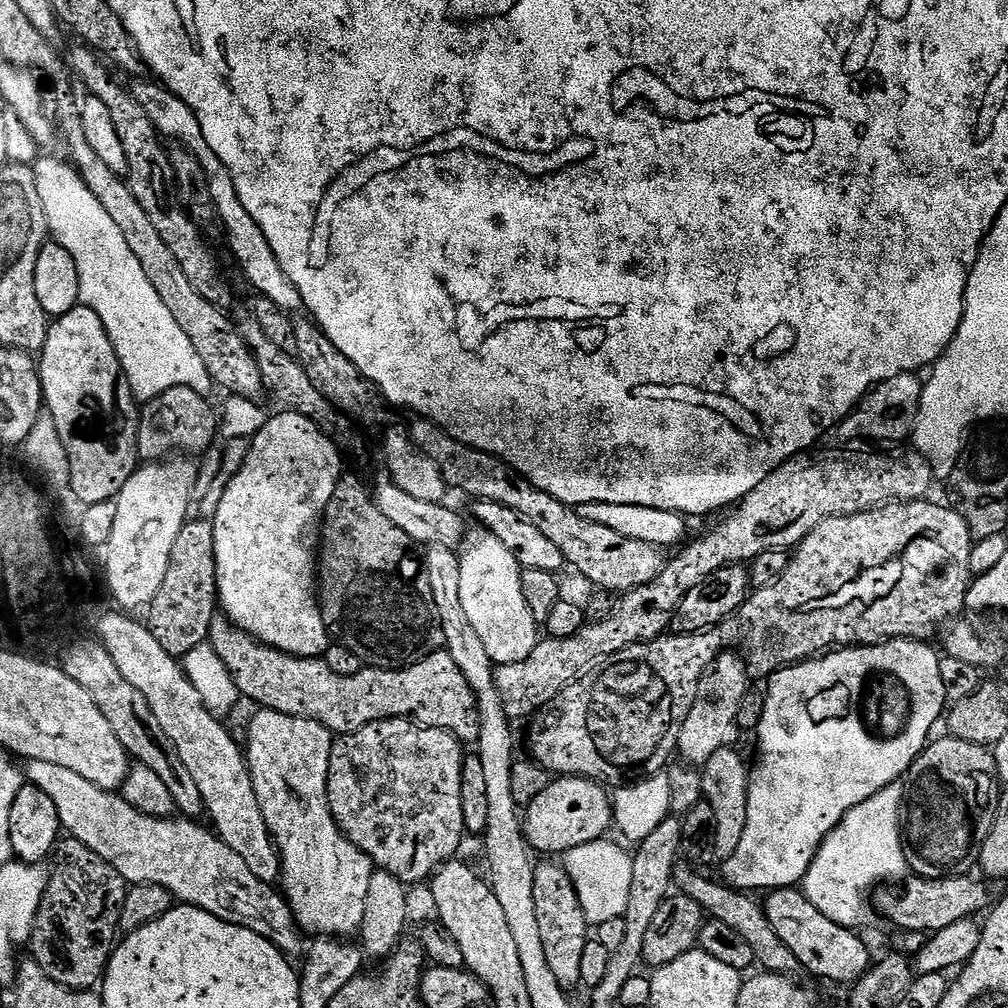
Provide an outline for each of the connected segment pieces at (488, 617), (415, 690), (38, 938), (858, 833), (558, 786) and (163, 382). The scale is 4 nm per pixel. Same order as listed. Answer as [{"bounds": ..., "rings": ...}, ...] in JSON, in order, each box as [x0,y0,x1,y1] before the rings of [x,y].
[{"bounds":[458,526,538,665],"rings":[[[479,526],[473,529],[467,533],[466,543],[459,553],[462,583],[458,594],[462,594],[462,607],[474,630],[478,630],[478,638],[482,638],[482,646],[486,654],[490,654],[493,665],[522,662],[522,658],[530,658],[530,650],[538,643],[538,621],[530,614],[530,606],[526,606],[522,595],[520,563],[492,532]]]},{"bounds":[207,615,480,742],"rings":[[[217,615],[209,628],[207,643],[222,658],[228,673],[236,683],[236,691],[245,701],[252,701],[261,709],[290,714],[298,718],[306,718],[326,726],[333,734],[356,732],[362,726],[373,724],[379,720],[409,719],[421,728],[437,728],[446,730],[461,742],[479,741],[480,715],[476,709],[476,696],[470,690],[466,678],[462,678],[462,670],[454,666],[454,658],[446,650],[430,654],[425,660],[417,660],[403,668],[374,668],[364,666],[353,677],[343,677],[332,673],[330,666],[323,658],[301,658],[262,644],[252,636],[246,635],[237,628],[227,616]]]},{"bounds":[30,838,126,992],"rings":[[[73,838],[61,839],[54,856],[56,865],[51,865],[48,885],[32,927],[30,956],[54,982],[75,992],[92,990],[103,981],[118,940],[126,883],[114,866]]]},{"bounds":[802,783,909,930],"rings":[[[903,783],[886,786],[878,790],[878,794],[866,798],[866,802],[850,809],[840,825],[822,842],[810,870],[804,876],[802,891],[806,899],[814,902],[814,906],[830,918],[830,922],[860,930],[874,916],[870,893],[881,886],[903,881],[909,875],[902,835],[902,809],[905,804],[906,788]]]},{"bounds":[522,776,613,854],"rings":[[[561,776],[553,779],[522,812],[522,827],[524,839],[528,841],[529,849],[533,853],[557,852],[563,854],[572,848],[586,846],[590,842],[601,839],[604,832],[613,827],[613,801],[610,799],[610,792],[603,784],[597,784],[595,780],[587,780],[581,776]]]},{"bounds":[31,155,214,394],"rings":[[[41,155],[31,165],[34,186],[38,186],[42,210],[46,210],[51,239],[70,250],[70,258],[74,258],[74,266],[78,266],[80,304],[102,318],[102,326],[106,326],[106,334],[118,354],[125,381],[133,389],[152,392],[148,394],[159,394],[171,388],[211,393],[214,381],[206,370],[206,362],[198,358],[194,342],[190,342],[182,326],[178,326],[174,314],[170,314],[146,278],[122,230],[118,230],[110,214],[106,214],[102,202],[90,194],[75,168],[61,160]]]}]

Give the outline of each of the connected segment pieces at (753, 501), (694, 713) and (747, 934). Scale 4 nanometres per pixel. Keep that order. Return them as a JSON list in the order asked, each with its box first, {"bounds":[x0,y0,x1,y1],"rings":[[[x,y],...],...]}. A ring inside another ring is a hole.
[{"bounds":[726,448,934,565],"rings":[[[832,448],[829,452],[820,452],[821,450],[808,452],[800,452],[794,458],[790,458],[782,466],[778,466],[778,470],[774,470],[774,474],[770,474],[762,482],[758,482],[758,486],[754,486],[754,490],[750,490],[750,494],[746,494],[744,499],[739,504],[731,509],[728,524],[726,524],[726,531],[734,538],[734,565],[747,565],[748,560],[752,560],[755,556],[760,556],[763,552],[768,552],[771,548],[788,548],[788,550],[795,549],[798,544],[803,542],[808,534],[819,523],[825,522],[827,519],[835,516],[850,516],[856,515],[859,512],[869,511],[871,508],[882,507],[884,504],[891,504],[893,501],[916,501],[923,500],[929,494],[928,491],[932,488],[932,480],[934,481],[934,473],[932,467],[926,463],[919,452],[909,450],[909,452],[900,452],[897,456],[883,456],[883,451],[872,450],[876,452],[843,452],[840,448]]]},{"bounds":[676,650,750,766],"rings":[[[732,650],[721,653],[706,669],[698,682],[698,694],[694,698],[694,706],[690,706],[686,722],[682,722],[682,730],[676,743],[679,759],[683,763],[703,766],[706,762],[710,762],[712,755],[718,754],[718,750],[731,741],[728,739],[736,728],[738,705],[750,690],[748,682],[750,683],[750,675],[745,657]]]},{"bounds":[674,866,801,977],"rings":[[[680,866],[676,869],[674,884],[683,895],[694,898],[698,906],[702,906],[705,917],[723,922],[730,926],[741,936],[746,938],[746,943],[756,952],[756,964],[765,972],[773,972],[779,976],[795,977],[801,971],[798,958],[790,951],[790,946],[778,938],[774,926],[770,926],[770,918],[766,918],[763,907],[751,900],[747,891],[733,888],[731,884],[725,884],[719,879],[711,880],[708,876],[703,876],[703,871],[692,866]]]}]

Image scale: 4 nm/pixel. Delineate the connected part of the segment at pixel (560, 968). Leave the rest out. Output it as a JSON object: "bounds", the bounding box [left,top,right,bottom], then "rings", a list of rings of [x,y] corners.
{"bounds":[534,863,590,990],"rings":[[[537,863],[535,870],[534,914],[538,914],[538,931],[546,950],[546,962],[561,986],[565,990],[572,990],[572,987],[580,984],[582,950],[586,950],[586,942],[590,938],[590,925],[582,910],[582,902],[578,902],[574,882],[563,863]]]}

